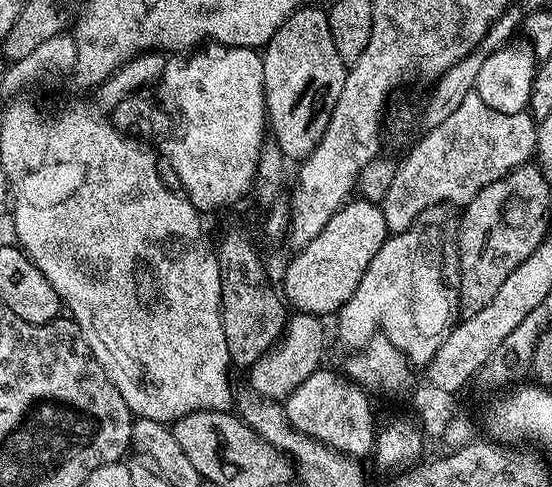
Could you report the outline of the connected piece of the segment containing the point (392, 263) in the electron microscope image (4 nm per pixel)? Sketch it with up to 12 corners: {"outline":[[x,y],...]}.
{"outline":[[458,212],[389,235],[340,307],[342,343],[381,332],[427,366],[460,316]]}

